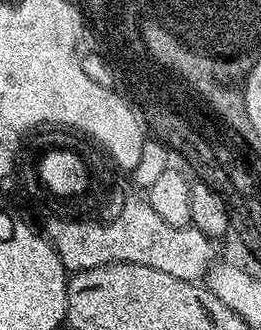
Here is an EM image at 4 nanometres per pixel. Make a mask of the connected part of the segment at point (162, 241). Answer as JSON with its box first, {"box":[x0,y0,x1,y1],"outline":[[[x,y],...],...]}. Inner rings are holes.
{"box":[48,200,211,283],"outline":[[[146,200],[126,204],[119,222],[105,230],[93,225],[67,223],[65,220],[50,222],[48,228],[48,241],[70,272],[111,266],[113,262],[131,262],[156,268],[160,272],[168,272],[168,276],[176,276],[185,282],[197,283],[211,265],[211,239],[205,238],[191,225],[172,228],[172,224],[164,224],[164,220],[156,216],[156,211]],[[200,276],[201,278],[198,278]]]}

